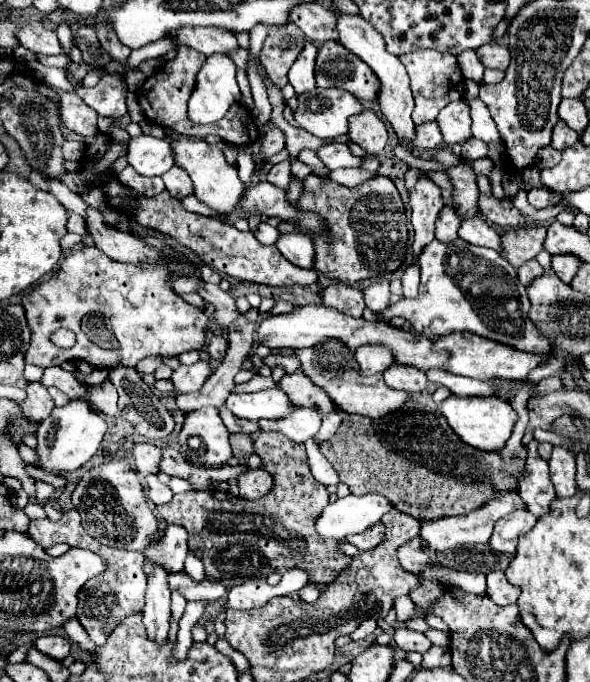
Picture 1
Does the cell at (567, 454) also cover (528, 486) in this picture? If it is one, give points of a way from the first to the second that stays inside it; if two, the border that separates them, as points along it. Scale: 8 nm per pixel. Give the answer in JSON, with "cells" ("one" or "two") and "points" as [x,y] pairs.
{"cells":"two","points":[[548,460],[550,465],[550,478],[553,482],[554,488],[556,489],[556,497]]}

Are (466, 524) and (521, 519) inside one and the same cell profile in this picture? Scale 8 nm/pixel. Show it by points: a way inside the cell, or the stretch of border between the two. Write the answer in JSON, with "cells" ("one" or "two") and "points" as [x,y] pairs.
{"cells":"two","points":[[488,544],[495,523],[498,523],[499,519],[502,519],[504,516],[509,515],[509,513],[512,513],[517,509],[526,508]]}

